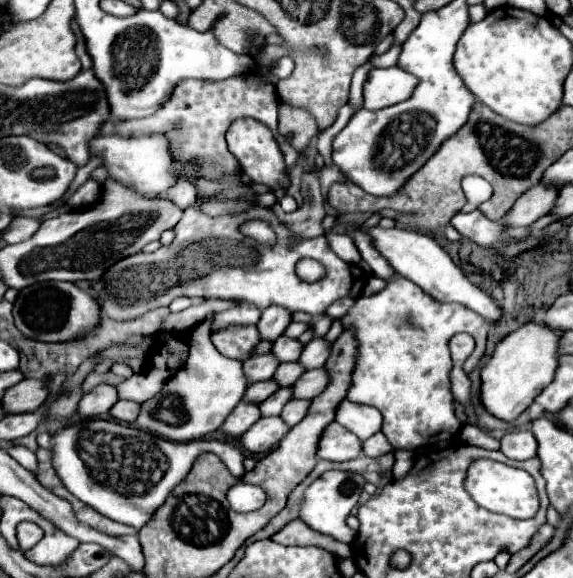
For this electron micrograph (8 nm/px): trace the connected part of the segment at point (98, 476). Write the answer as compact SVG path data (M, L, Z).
M95 417L67 425L53 435L53 469L63 485L85 505L109 519L117 519L117 523L141 529L153 517L153 511L167 499L169 491L173 491L173 487L189 473L195 457L205 451L215 453L239 481L227 492L231 509L240 513L261 509L265 503L263 489L241 481L245 475L243 451L221 439L195 439L185 443L167 441L151 437L135 427Z

